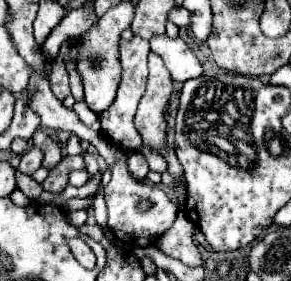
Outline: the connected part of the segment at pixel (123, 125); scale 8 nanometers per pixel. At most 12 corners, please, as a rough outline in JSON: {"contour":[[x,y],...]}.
{"contour":[[121,41],[123,77],[101,132],[117,147],[141,151],[165,173],[159,153],[143,149],[133,125],[147,85],[149,41]]}

